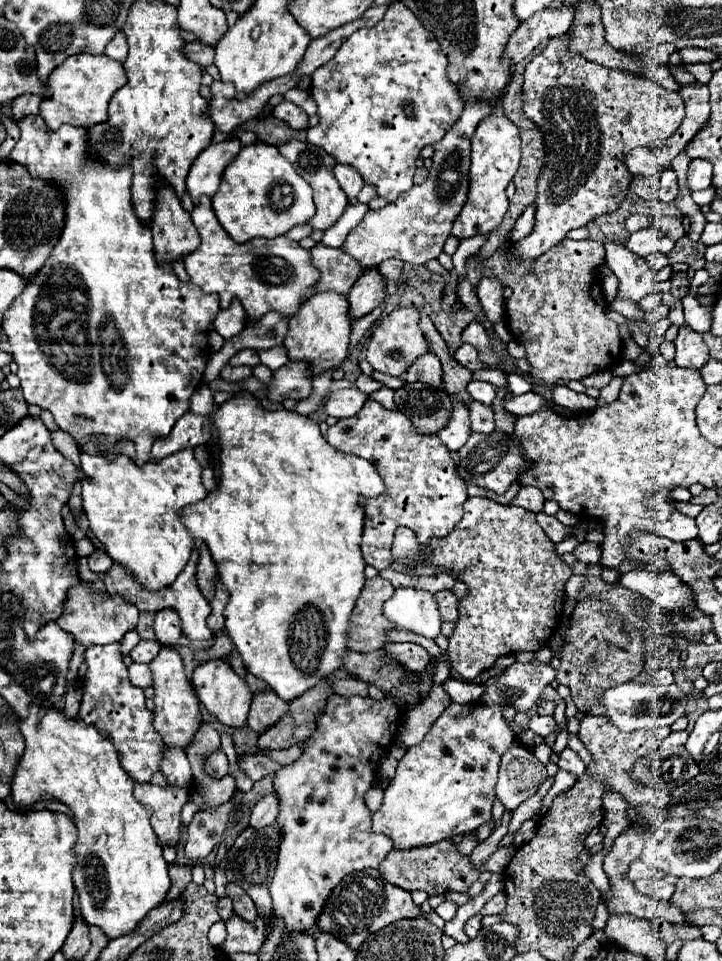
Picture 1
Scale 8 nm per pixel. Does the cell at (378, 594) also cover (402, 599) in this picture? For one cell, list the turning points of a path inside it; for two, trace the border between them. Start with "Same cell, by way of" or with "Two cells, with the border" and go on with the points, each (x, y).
Two cells, with the border (396, 589), (392, 598), (385, 602), (383, 610), (385, 618), (396, 624), (398, 629)

